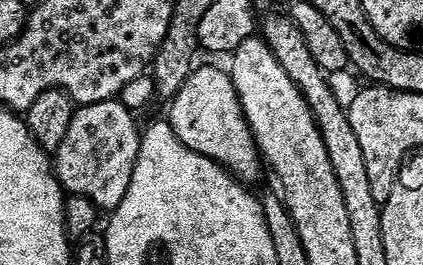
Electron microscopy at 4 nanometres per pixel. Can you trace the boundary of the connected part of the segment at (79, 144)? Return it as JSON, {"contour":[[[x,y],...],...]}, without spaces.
{"contour":[[[119,98],[74,107],[67,134],[51,156],[53,174],[68,195],[89,198],[99,210],[112,210],[123,202],[141,141],[139,124],[137,128],[133,120],[134,113]]]}

